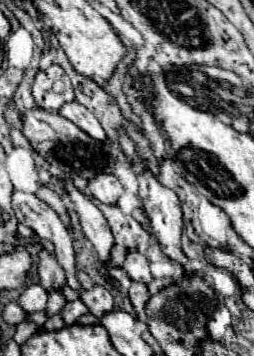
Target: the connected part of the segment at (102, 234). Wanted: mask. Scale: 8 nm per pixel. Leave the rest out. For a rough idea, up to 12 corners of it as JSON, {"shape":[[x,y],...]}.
{"shape":[[64,176],[86,238],[94,244],[100,268],[114,244],[102,212]]}

